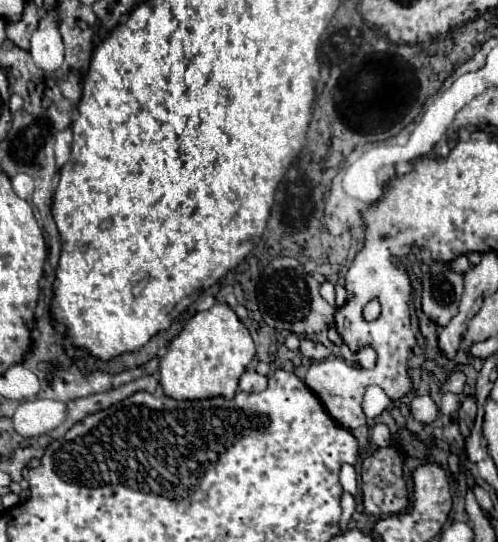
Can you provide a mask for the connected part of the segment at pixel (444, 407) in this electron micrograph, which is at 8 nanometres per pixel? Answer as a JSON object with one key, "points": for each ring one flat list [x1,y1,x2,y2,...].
{"points":[[443,394,441,398,441,414,453,416,459,410,459,396,457,394]]}

